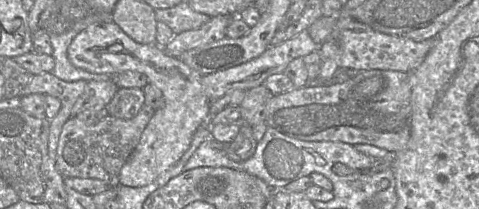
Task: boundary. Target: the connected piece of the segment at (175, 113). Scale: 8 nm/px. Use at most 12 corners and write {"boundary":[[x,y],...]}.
{"boundary":[[113,20],[82,30],[71,63],[146,74],[163,93],[120,185],[172,168],[210,117],[202,75]]}

